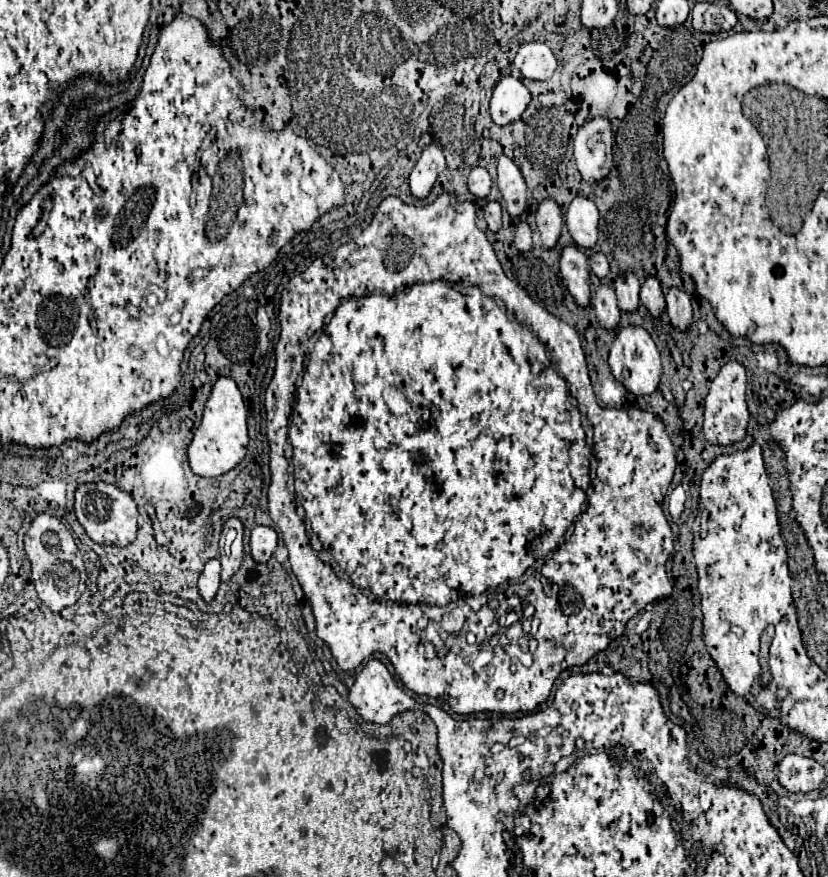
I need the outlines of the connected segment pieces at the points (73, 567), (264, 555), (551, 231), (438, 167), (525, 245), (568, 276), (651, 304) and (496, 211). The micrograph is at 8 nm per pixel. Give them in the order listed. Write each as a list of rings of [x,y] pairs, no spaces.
[[[40,513],[28,525],[24,537],[24,549],[32,563],[32,581],[38,591],[38,597],[50,611],[58,613],[68,605],[74,605],[86,589],[86,569],[82,555],[76,547],[72,531],[58,519],[48,513]]]
[[[254,527],[250,533],[250,549],[252,549],[252,557],[258,563],[266,563],[274,551],[278,543],[276,531],[272,527]]]
[[[544,199],[536,211],[536,225],[546,247],[554,247],[562,229],[562,211],[552,199]]]
[[[436,143],[426,145],[418,163],[410,173],[410,191],[414,197],[426,197],[436,183],[436,177],[446,169],[446,161]]]
[[[526,221],[518,223],[514,243],[516,243],[518,251],[528,251],[532,247],[532,229],[530,229],[530,225]]]
[[[564,245],[560,253],[560,275],[578,305],[590,303],[590,269],[588,257],[576,245]]]
[[[654,275],[646,277],[646,281],[644,281],[642,289],[640,289],[640,303],[650,311],[652,317],[660,317],[662,311],[666,309],[660,281]]]
[[[488,201],[484,207],[484,217],[488,221],[488,229],[496,233],[500,229],[500,203]]]

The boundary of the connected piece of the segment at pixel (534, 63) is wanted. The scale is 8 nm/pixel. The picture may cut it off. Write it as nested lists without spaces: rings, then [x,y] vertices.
[[[540,41],[520,45],[514,63],[520,69],[522,77],[536,79],[536,81],[546,81],[546,77],[552,77],[558,65],[552,49]]]

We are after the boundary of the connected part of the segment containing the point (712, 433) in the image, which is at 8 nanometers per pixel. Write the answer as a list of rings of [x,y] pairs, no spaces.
[[[737,361],[726,363],[726,367],[722,367],[718,377],[712,381],[710,391],[706,395],[704,435],[710,443],[730,445],[730,443],[744,439],[746,425],[748,425],[748,419],[750,419],[750,413],[748,413],[746,401],[744,401],[744,391],[746,391],[746,369]]]

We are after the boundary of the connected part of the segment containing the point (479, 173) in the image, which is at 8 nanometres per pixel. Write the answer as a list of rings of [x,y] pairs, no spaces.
[[[476,165],[470,169],[470,177],[468,177],[470,193],[474,193],[478,199],[484,199],[490,193],[490,185],[492,185],[490,173],[484,167]]]

